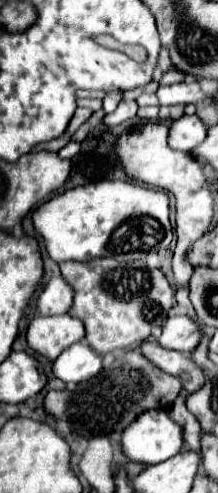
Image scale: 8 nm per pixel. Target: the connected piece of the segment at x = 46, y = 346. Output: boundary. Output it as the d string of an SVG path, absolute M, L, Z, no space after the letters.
M54 315L54 317L34 317L26 341L32 351L38 355L56 361L56 357L68 347L84 339L84 325L80 319L66 315Z

